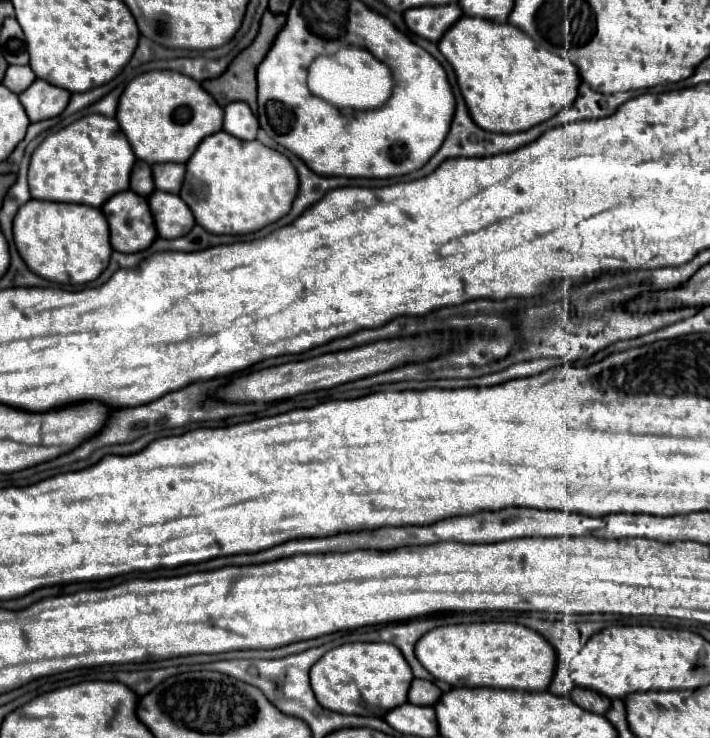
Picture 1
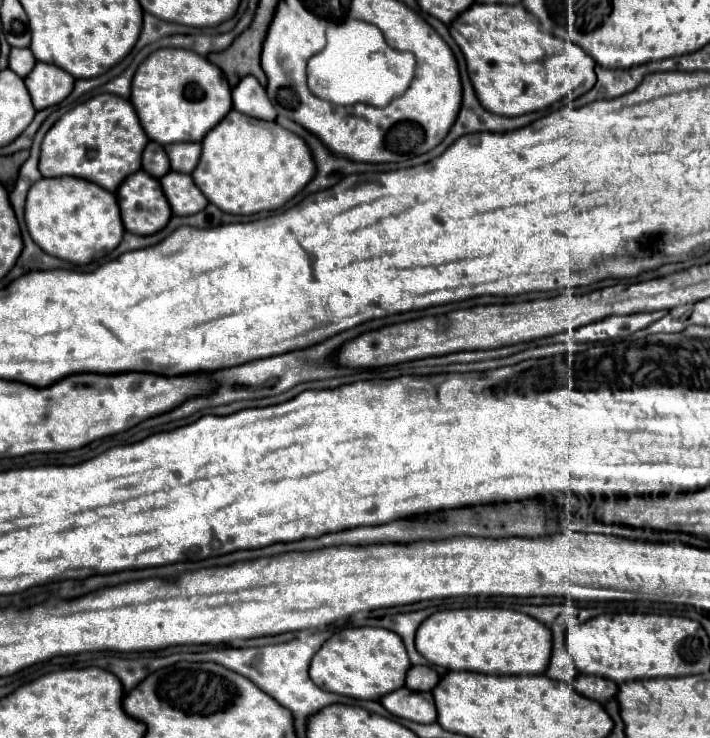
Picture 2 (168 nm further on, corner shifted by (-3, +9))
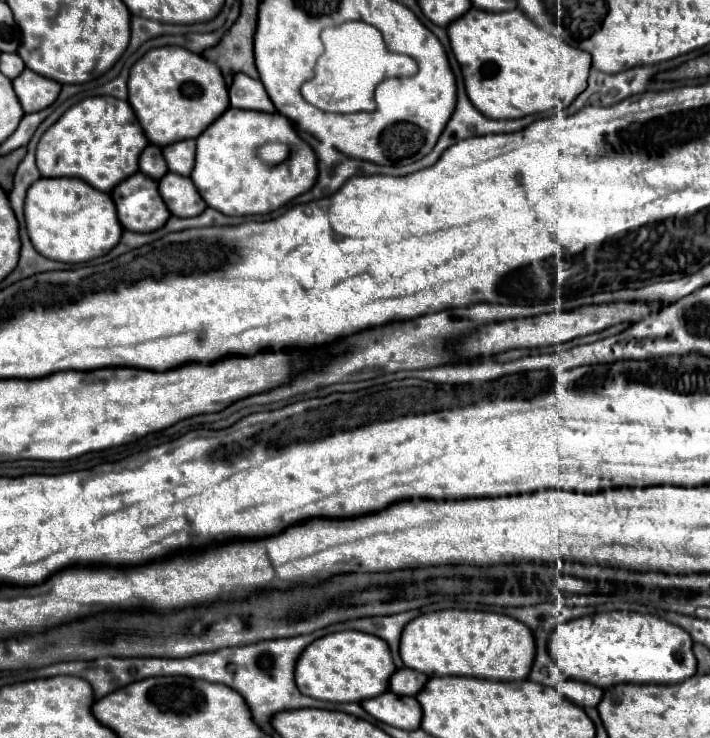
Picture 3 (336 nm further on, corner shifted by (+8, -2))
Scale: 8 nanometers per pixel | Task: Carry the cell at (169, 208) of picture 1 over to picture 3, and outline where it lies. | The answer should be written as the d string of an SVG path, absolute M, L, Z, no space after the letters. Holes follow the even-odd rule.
M166 173L164 179L158 181L158 191L174 217L196 217L206 209L206 203L198 195L190 177Z

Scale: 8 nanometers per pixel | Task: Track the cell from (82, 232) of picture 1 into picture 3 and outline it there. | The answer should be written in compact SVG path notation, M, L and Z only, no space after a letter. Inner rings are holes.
M58 177L38 179L26 195L24 203L26 231L34 249L52 261L86 263L112 251L122 235L116 219L116 207L108 193L96 191L82 179Z

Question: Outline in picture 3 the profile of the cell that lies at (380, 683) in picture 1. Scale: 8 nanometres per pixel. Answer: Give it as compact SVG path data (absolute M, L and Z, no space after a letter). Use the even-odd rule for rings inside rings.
M340 631L310 643L296 663L296 685L300 693L330 703L362 703L388 691L396 667L388 643L362 631Z

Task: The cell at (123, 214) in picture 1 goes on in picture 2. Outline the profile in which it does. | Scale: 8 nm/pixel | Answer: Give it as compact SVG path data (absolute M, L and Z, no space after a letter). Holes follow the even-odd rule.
M139 170L119 186L117 200L125 230L133 234L155 234L165 228L171 218L171 206L163 194L159 180Z

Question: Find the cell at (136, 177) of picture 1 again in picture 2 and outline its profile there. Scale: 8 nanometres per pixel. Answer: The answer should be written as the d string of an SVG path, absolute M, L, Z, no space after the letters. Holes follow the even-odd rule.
M149 142L145 146L145 152L143 152L143 170L149 172L155 178L161 178L161 176L165 176L169 172L169 168L171 166L169 166L165 148L161 144Z

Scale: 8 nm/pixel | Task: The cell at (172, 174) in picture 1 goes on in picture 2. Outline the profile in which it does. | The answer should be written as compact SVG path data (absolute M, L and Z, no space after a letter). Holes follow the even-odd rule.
M201 142L199 144L169 144L165 146L165 150L171 160L171 170L191 174L201 156Z

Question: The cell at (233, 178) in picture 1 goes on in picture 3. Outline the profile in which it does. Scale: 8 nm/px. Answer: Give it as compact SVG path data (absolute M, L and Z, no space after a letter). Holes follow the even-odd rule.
M230 107L196 139L196 165L190 177L208 207L230 217L264 215L312 187L316 181L316 157L280 113L256 115ZM266 143L284 143L288 147L286 159L276 165L264 163L258 157L258 147Z

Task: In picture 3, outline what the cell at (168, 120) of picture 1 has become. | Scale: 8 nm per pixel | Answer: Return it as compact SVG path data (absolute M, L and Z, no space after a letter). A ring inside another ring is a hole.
M182 47L152 49L134 63L128 77L128 103L132 103L146 139L156 147L196 139L230 107L220 69Z

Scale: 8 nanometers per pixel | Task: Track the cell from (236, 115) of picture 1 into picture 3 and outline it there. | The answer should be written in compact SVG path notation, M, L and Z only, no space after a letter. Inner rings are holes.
M238 73L234 77L234 83L230 87L230 105L244 111L258 111L258 113L274 113L274 105L268 99L268 93L264 91L264 85L256 79L250 79L244 73Z

